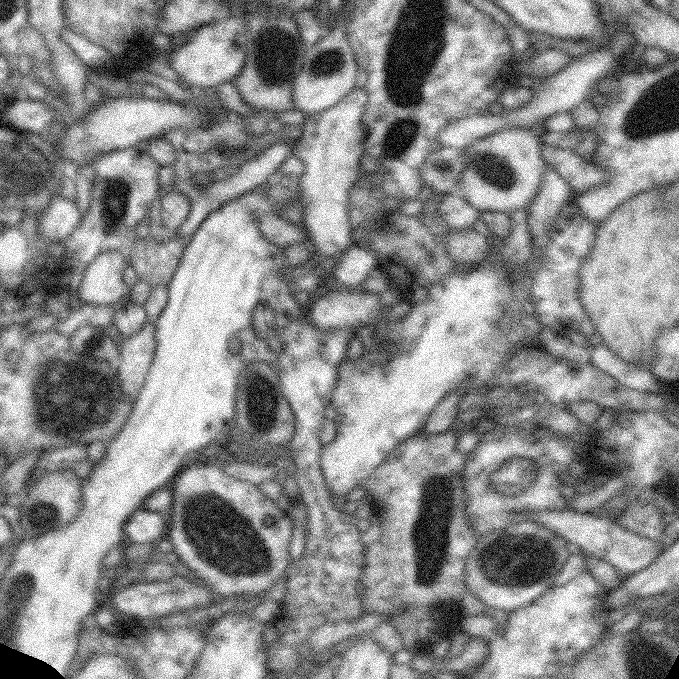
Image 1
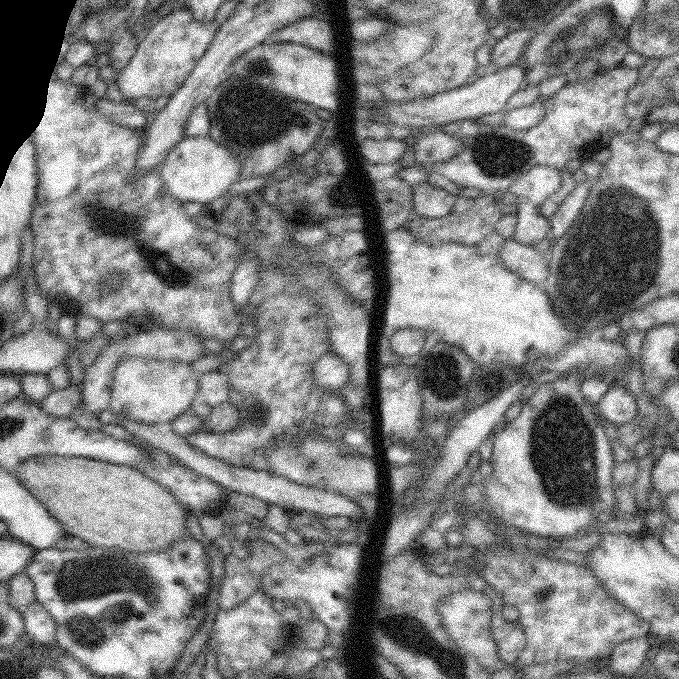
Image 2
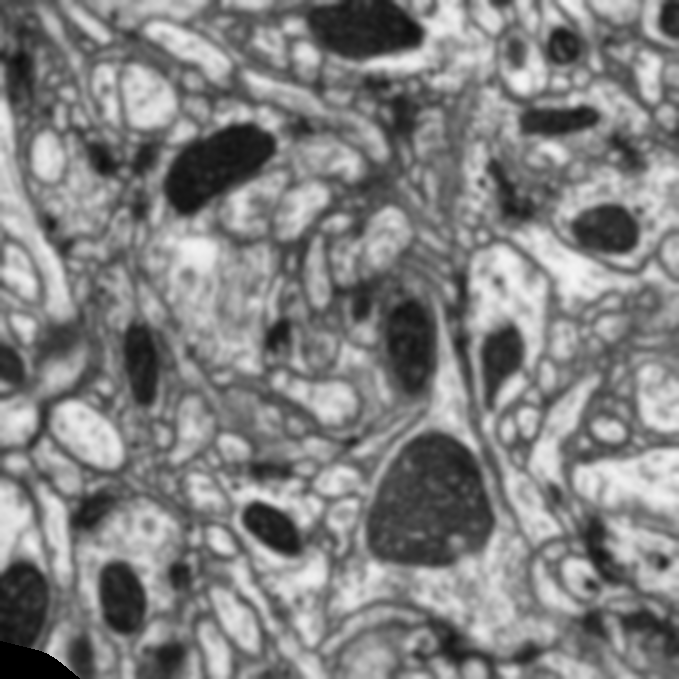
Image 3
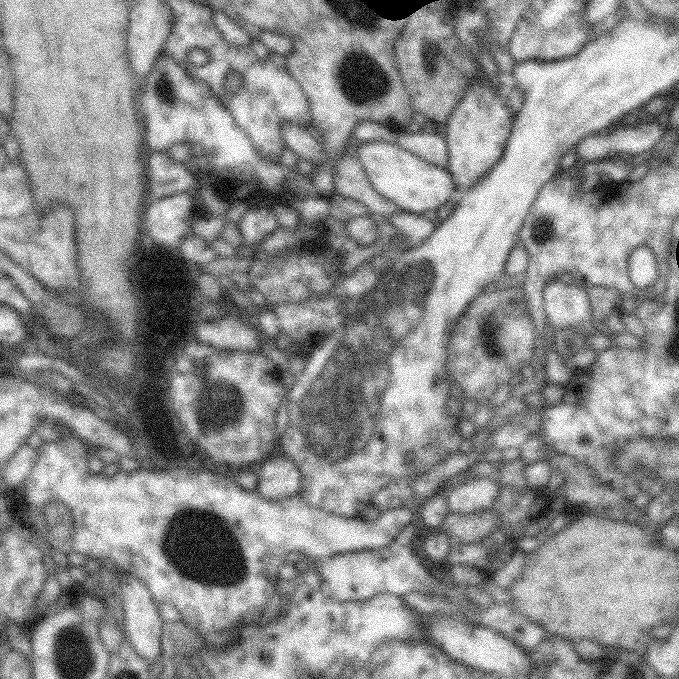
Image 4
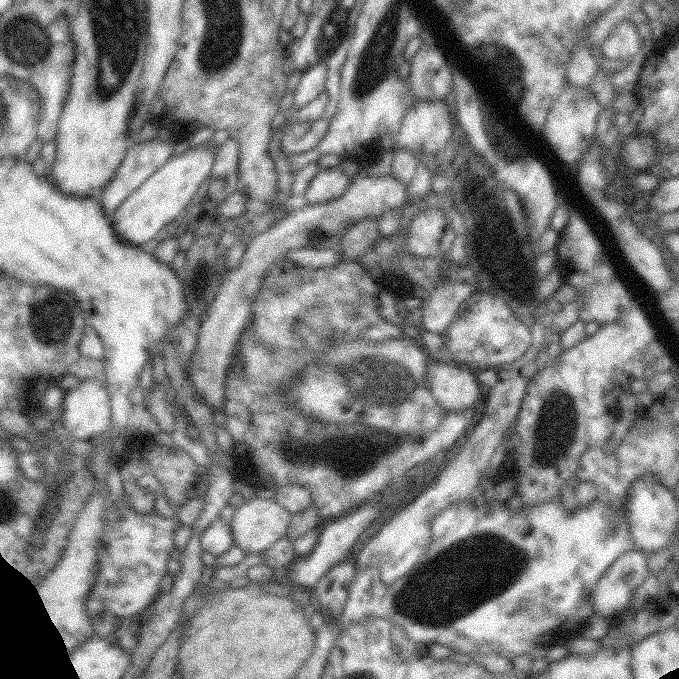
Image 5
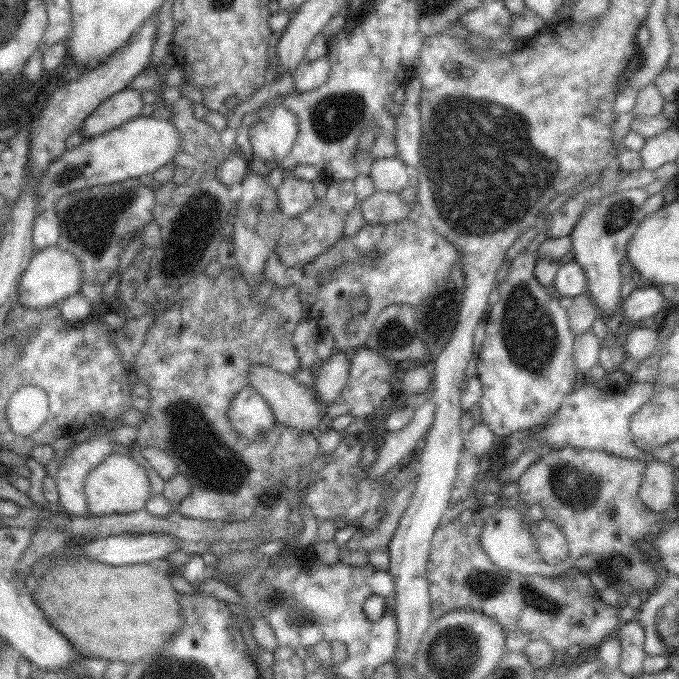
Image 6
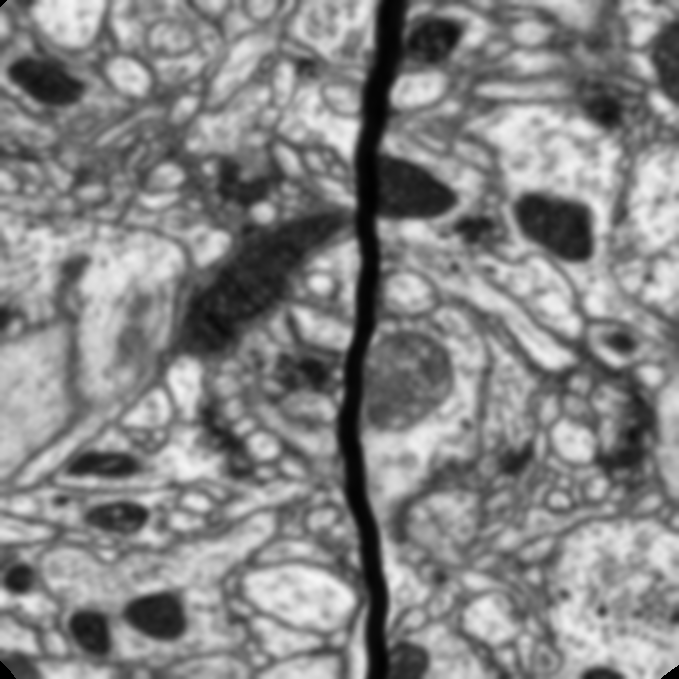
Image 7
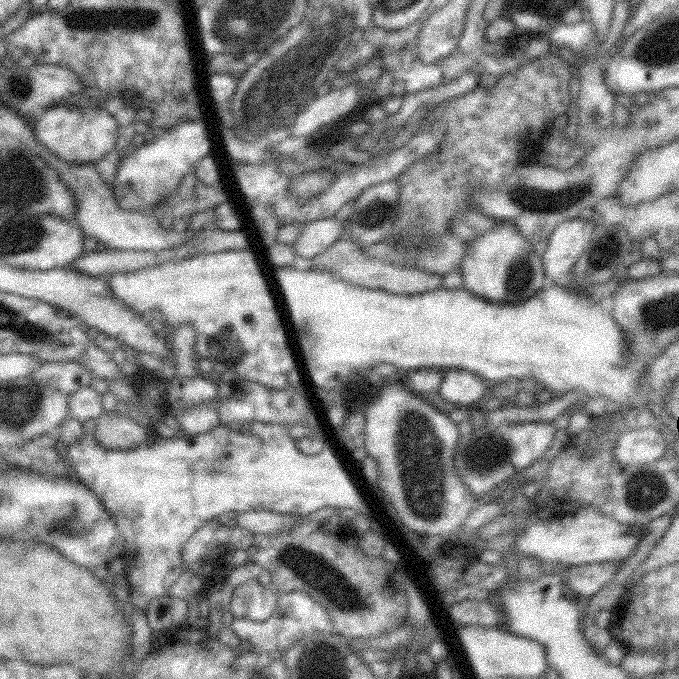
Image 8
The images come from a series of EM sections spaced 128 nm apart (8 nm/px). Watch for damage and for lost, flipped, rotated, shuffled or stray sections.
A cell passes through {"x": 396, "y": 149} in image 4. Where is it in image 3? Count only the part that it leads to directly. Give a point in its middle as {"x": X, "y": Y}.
{"x": 90, "y": 436}

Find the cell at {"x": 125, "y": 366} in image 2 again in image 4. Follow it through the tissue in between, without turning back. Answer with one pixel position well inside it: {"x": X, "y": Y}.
{"x": 470, "y": 496}

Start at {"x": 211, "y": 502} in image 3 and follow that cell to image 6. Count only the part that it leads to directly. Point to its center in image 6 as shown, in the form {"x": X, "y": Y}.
{"x": 271, "y": 134}

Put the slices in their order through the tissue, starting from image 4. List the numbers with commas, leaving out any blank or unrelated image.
4, 7, 5, 3, 6, 2, 1, 8

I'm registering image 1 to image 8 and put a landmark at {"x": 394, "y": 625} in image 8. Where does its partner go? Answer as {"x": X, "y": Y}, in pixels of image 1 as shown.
{"x": 421, "y": 589}

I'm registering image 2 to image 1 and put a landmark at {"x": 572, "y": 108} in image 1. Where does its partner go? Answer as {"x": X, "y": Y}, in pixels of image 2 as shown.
{"x": 47, "y": 371}

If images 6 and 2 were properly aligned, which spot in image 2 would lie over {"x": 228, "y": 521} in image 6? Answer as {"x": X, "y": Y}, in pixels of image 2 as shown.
{"x": 249, "y": 469}

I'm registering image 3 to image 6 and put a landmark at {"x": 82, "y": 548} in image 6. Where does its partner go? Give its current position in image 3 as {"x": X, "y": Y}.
{"x": 119, "y": 17}

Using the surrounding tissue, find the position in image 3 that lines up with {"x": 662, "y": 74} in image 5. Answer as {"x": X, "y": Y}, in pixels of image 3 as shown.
{"x": 615, "y": 549}

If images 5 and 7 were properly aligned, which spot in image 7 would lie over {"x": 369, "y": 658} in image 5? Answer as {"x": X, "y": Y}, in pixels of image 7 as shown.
{"x": 651, "y": 280}

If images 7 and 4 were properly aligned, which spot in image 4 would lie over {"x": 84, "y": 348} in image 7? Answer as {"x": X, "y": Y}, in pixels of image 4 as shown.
{"x": 71, "y": 169}

